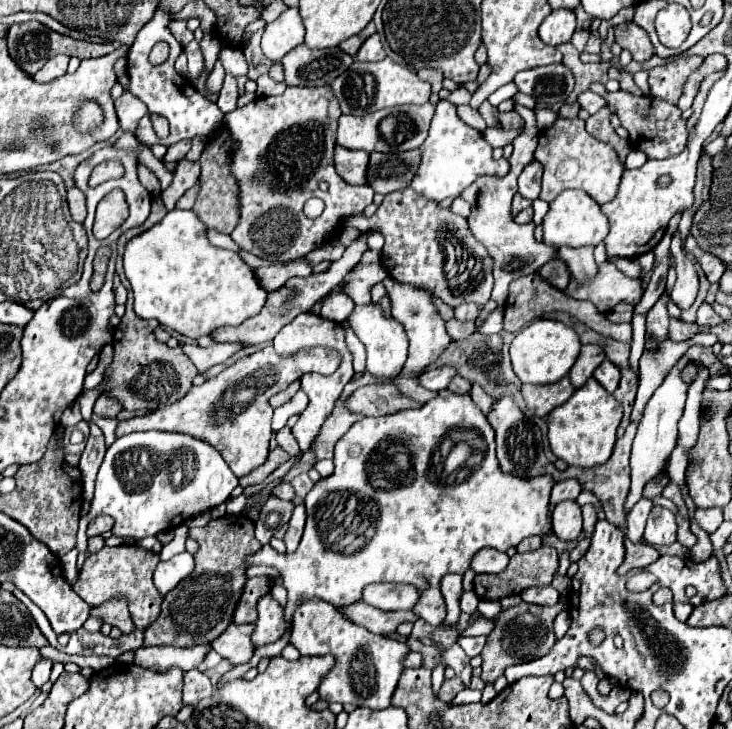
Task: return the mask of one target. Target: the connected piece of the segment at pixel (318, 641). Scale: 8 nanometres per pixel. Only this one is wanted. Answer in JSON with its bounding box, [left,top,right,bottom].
[288,599,408,709]

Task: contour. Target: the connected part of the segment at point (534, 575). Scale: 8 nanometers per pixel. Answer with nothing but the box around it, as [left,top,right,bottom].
[474,545,558,601]

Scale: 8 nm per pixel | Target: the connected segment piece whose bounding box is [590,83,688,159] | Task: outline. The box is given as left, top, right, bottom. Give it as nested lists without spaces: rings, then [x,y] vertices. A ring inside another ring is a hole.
[[[592,83],[590,89],[594,93],[600,93],[604,99],[608,99],[608,105],[612,109],[616,109],[616,115],[618,115],[622,127],[630,133],[632,147],[646,153],[648,159],[668,159],[672,155],[678,155],[678,151],[682,151],[682,147],[686,145],[688,129],[686,129],[686,121],[682,119],[682,111],[676,105],[656,99],[652,95],[636,97],[626,91],[606,93],[604,85],[600,85],[600,83]],[[644,141],[654,141],[654,143],[644,143]]]

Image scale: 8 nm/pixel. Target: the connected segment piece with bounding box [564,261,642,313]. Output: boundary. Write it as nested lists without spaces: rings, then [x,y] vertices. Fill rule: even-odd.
[[[604,261],[598,265],[596,277],[584,283],[570,277],[564,293],[572,299],[592,301],[600,313],[608,313],[618,303],[630,303],[636,307],[642,299],[642,279],[630,279],[618,271],[614,263]]]

